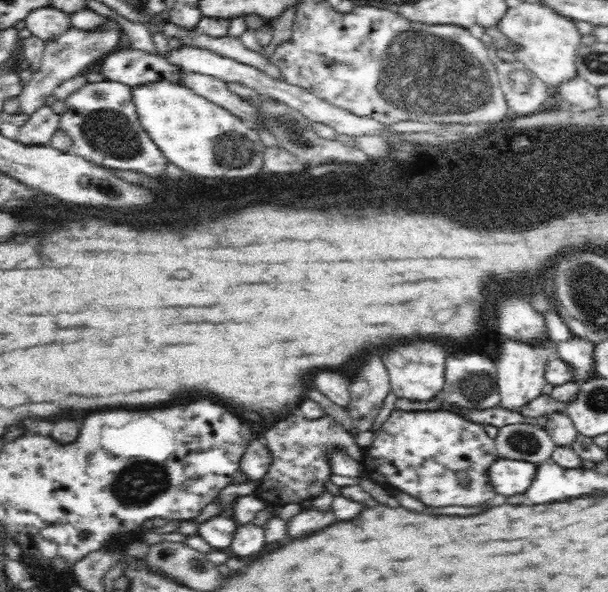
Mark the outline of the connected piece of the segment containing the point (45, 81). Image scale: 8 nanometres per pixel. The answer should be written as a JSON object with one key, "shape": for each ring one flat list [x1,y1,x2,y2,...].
{"shape":[[110,18,110,22,105,31,101,33,81,31,77,28,67,28,65,32,59,33,53,40,44,40,42,57,38,69,33,72,33,78,27,82,27,86,22,88,18,94,19,108,17,114,29,116,40,106,45,105,45,98,53,94,53,90,63,82,74,78,83,69,91,64,96,64,107,53,123,46,123,35,115,22]]}

